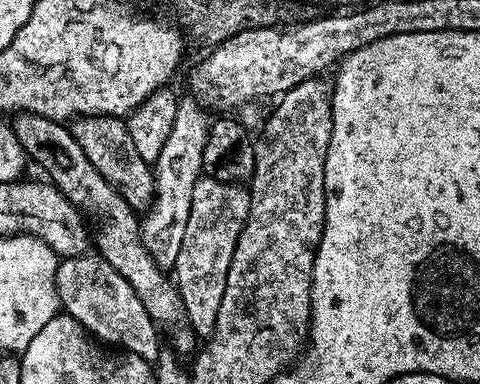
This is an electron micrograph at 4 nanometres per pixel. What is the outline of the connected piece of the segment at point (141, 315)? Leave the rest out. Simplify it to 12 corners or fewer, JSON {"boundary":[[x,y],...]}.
{"boundary":[[97,254],[53,274],[61,311],[95,340],[151,362],[158,325]]}

